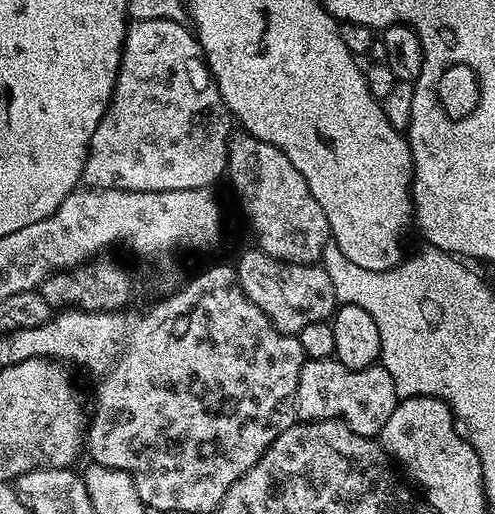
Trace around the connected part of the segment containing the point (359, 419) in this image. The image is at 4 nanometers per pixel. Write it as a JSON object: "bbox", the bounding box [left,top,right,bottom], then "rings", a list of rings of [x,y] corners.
{"bbox":[294,358,399,438],"rings":[[[312,358],[302,364],[294,408],[301,421],[339,418],[352,428],[352,432],[365,438],[374,438],[382,431],[384,424],[388,424],[388,416],[392,416],[399,401],[392,376],[388,376],[388,372],[380,364],[353,370],[344,368],[344,364],[334,358]]]}

